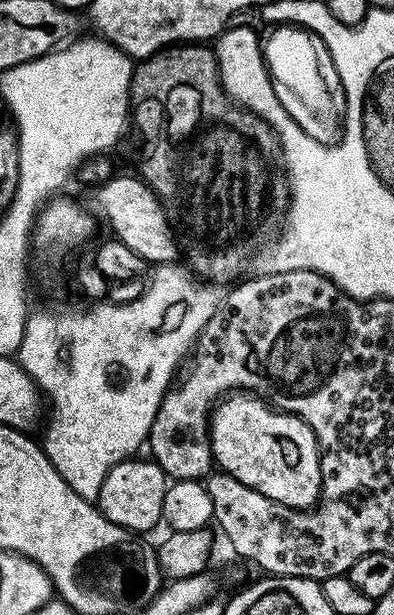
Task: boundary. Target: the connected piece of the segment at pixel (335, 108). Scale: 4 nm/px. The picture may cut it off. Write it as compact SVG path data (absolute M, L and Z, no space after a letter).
M292 27L287 31L289 41L285 43L284 49L277 53L269 52L266 57L268 78L274 87L274 95L278 95L278 103L286 107L286 112L294 119L294 123L298 123L298 127L302 127L302 131L310 135L310 139L325 143L335 142L344 120L344 88L332 65L332 58L326 55L326 50L316 34L299 27Z

